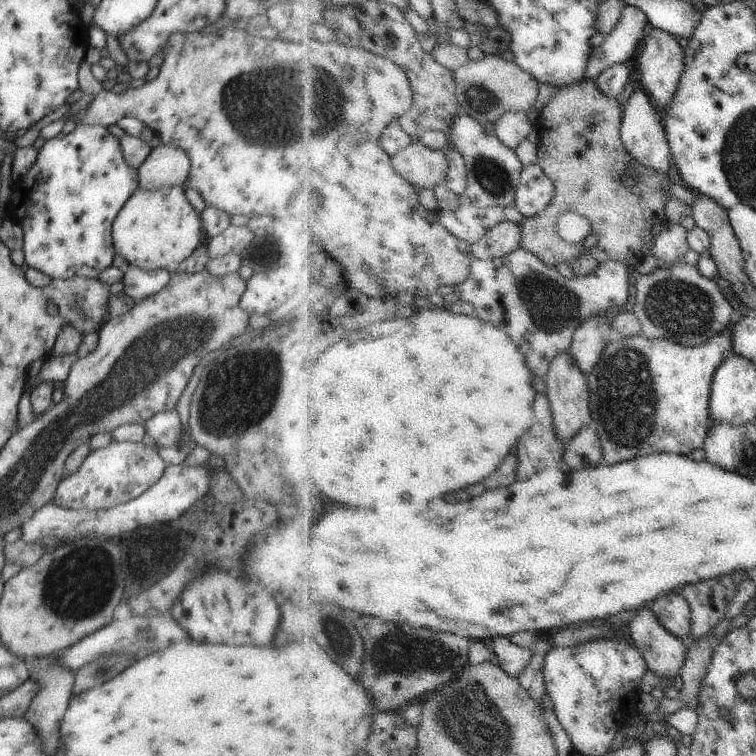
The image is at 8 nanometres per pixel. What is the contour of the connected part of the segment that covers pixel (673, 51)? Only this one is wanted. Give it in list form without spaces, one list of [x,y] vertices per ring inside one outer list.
[[[653,28],[644,38],[643,50],[639,55],[639,70],[642,74],[641,84],[648,90],[648,94],[654,98],[654,104],[662,112],[670,110],[674,104],[674,98],[682,84],[682,78],[686,72],[687,49],[676,40],[676,35],[662,28]]]

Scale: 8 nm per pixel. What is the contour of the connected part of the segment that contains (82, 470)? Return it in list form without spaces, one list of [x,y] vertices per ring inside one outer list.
[[[111,441],[108,446],[91,451],[74,474],[63,477],[51,503],[73,511],[108,510],[144,494],[160,480],[166,467],[154,442]]]

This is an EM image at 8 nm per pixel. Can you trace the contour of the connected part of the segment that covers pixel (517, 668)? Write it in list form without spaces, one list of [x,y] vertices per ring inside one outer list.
[[[500,636],[491,644],[495,659],[510,676],[521,675],[533,659],[533,649],[524,648],[510,641],[508,636]]]

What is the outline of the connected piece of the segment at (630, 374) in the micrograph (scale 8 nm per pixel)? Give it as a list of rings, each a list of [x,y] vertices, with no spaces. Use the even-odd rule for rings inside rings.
[[[734,325],[726,332],[712,337],[706,346],[700,348],[684,346],[672,338],[648,338],[643,333],[634,338],[612,340],[602,360],[590,375],[593,425],[604,446],[605,462],[618,464],[648,454],[690,454],[694,450],[704,449],[714,424],[710,412],[714,380],[718,370],[734,352]]]

